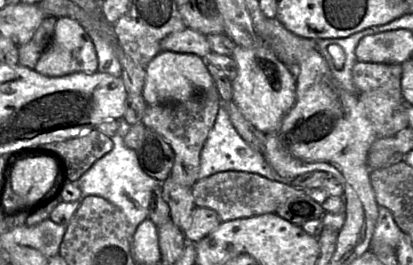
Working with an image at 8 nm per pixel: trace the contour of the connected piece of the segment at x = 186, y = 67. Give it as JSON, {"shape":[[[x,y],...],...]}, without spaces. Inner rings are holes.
{"shape":[[[161,51],[145,66],[145,73],[142,95],[147,106],[186,102],[216,88],[205,60],[191,53]]]}

